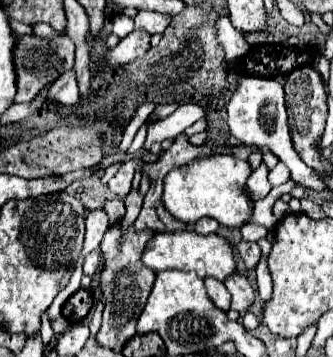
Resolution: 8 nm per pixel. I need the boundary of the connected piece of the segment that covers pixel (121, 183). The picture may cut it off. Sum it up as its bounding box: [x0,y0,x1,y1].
[108,156,144,196]

